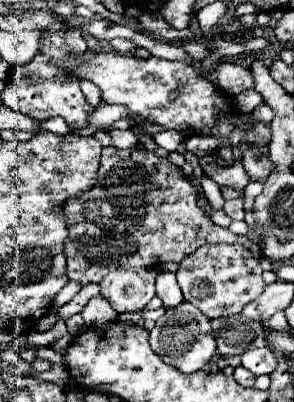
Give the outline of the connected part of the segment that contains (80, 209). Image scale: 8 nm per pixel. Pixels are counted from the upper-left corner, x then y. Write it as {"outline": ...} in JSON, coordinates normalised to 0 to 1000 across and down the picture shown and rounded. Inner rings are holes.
{"outline":[[[354,366],[327,460],[293,485],[218,505],[224,565],[238,580],[218,609],[231,689],[272,709],[340,704],[340,694],[395,664],[612,654],[701,604],[837,609],[857,634],[884,644],[891,629],[871,604],[721,555],[667,500],[667,470],[571,396],[531,391],[497,371],[415,376]]]}

